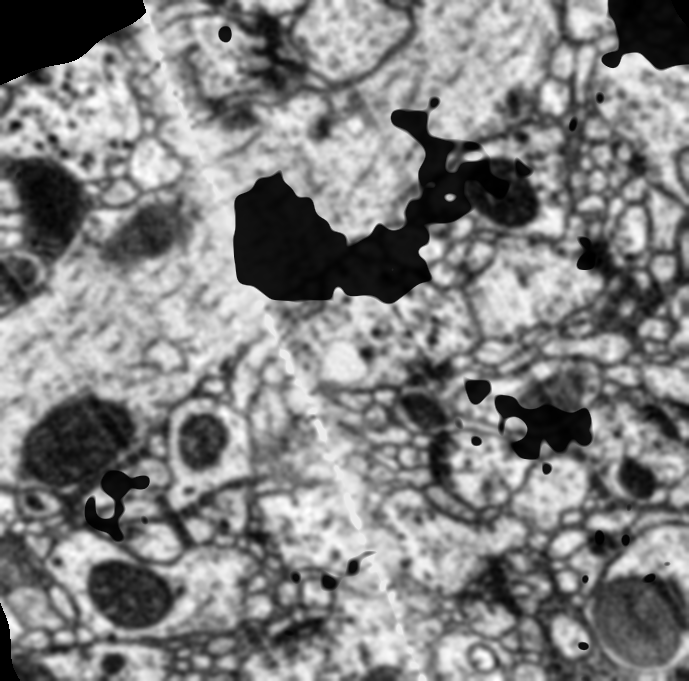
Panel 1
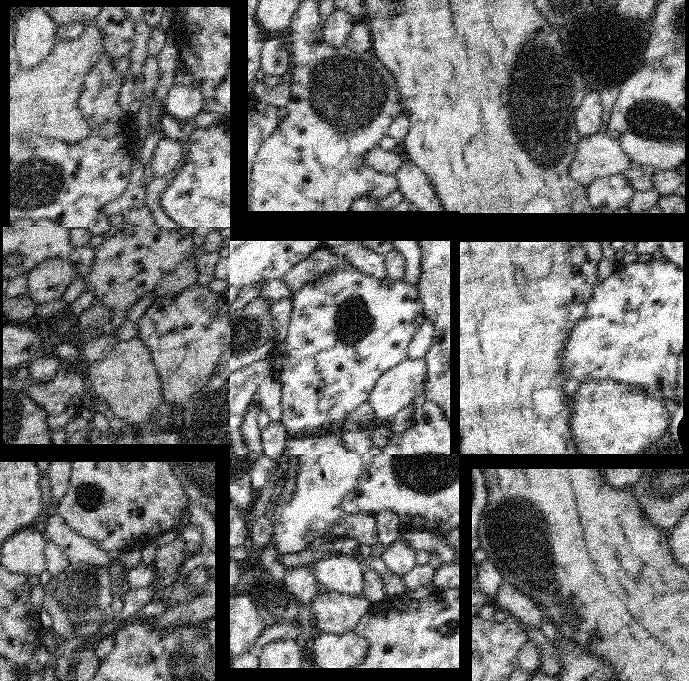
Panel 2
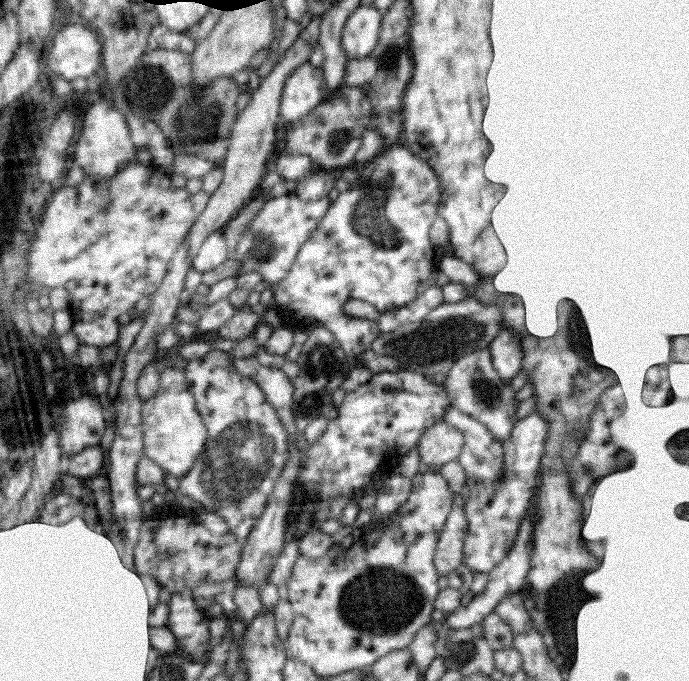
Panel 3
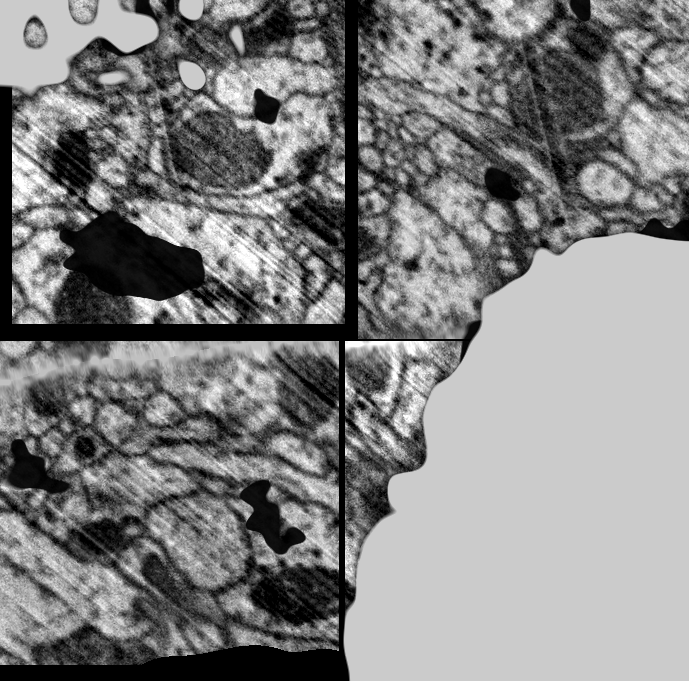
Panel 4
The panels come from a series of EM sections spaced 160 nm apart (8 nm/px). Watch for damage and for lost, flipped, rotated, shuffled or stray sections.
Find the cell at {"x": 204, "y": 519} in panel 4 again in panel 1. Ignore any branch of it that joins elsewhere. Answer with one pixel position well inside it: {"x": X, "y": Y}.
{"x": 342, "y": 33}

